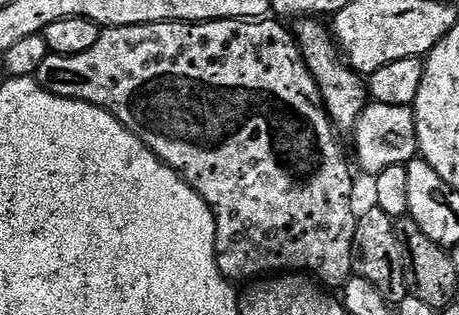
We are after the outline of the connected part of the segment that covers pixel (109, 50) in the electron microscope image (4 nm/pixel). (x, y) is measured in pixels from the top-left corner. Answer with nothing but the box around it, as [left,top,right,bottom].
[36,18,358,290]

